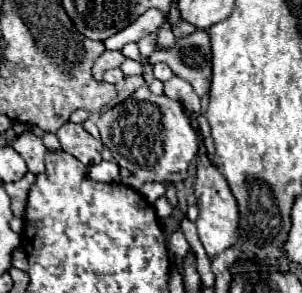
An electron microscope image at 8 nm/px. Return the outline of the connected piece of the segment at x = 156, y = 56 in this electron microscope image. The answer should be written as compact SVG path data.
M196 29L188 37L176 39L170 49L154 49L150 55L152 63L166 63L174 75L188 81L198 97L206 95L212 77L212 53L208 31Z

